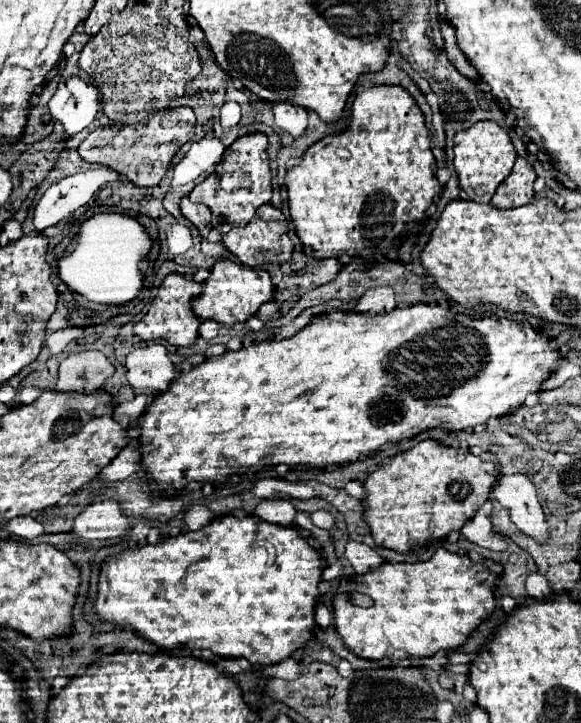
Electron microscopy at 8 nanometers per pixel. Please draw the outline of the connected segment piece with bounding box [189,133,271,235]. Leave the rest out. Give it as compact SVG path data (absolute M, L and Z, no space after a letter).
M251 133L239 137L231 147L225 149L225 157L217 165L217 169L199 183L191 193L189 199L195 203L203 203L213 213L213 227L225 235L235 227L245 227L255 211L269 203L271 199L271 171L269 171L269 157L267 157L267 135L265 133Z

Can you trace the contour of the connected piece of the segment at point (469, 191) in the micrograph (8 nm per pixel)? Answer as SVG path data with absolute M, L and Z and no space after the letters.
M479 121L469 129L463 129L455 135L455 171L459 177L459 185L465 191L467 199L489 203L497 185L511 173L515 163L515 147L511 143L511 137L495 123L495 121Z

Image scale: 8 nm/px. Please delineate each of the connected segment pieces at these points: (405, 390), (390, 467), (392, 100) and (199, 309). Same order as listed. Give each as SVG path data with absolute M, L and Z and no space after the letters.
M415 303L407 307L395 307L389 313L381 315L365 315L357 311L349 311L343 315L341 321L331 321L327 315L317 315L313 321L303 327L297 335L289 339L273 339L253 343L249 347L241 347L239 351L225 351L217 357L207 357L201 365L195 365L191 371L181 373L175 383L159 393L149 409L141 415L141 437L139 437L139 451L143 459L143 469L149 473L151 479L159 483L159 489L167 489L173 485L175 489L185 489L191 483L211 483L215 481L215 469L219 467L251 467L251 465L311 465L311 467L327 467L327 465L343 465L357 461L363 455L377 451L383 443L395 443L413 435L419 435L431 427L443 427L447 431L463 431L467 427L485 425L489 417L501 417L511 413L513 409L521 407L529 393L539 393L541 385L551 377L565 355L555 347L553 339L545 333L537 331L529 323L521 327L501 327L497 317L459 317L457 315L439 315L439 305Z
M425 439L419 441L413 449L407 449L403 453L397 453L389 457L387 463L379 465L373 473L365 479L365 511L363 519L371 529L371 535L379 547L393 549L397 553L405 553L417 547L423 547L427 541L443 539L449 535L449 531L459 531L471 515L487 501L487 495L493 487L493 483L499 479L499 471L493 463L481 461L479 457L471 455L465 449L447 447L437 439Z
M401 85L359 87L347 129L307 147L303 157L299 157L299 165L291 167L285 175L291 221L295 223L305 253L317 259L339 257L341 253L367 261L383 259L387 249L395 247L399 237L405 235L405 225L423 219L433 197L441 193L435 171L431 133L411 93Z
M219 259L209 279L203 283L203 293L193 299L193 311L201 319L213 319L225 325L233 325L237 321L247 321L251 315L257 313L261 303L271 301L273 297L273 283L267 271L251 269L245 265L237 265L229 259Z

